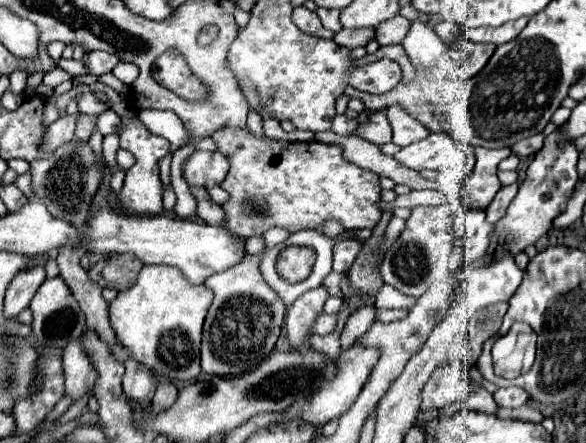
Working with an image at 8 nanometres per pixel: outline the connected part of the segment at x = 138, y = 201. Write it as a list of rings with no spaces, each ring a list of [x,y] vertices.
[[[100,82],[90,85],[80,84],[77,86],[77,92],[96,92],[103,90],[110,101],[110,109],[122,119],[122,129],[120,129],[120,147],[130,151],[136,157],[136,163],[126,171],[126,179],[124,179],[124,187],[118,193],[118,201],[122,203],[124,211],[128,213],[136,213],[136,215],[162,215],[164,213],[164,205],[162,205],[162,183],[160,183],[160,169],[158,163],[160,159],[170,151],[170,143],[164,137],[158,137],[154,133],[150,133],[144,123],[136,117],[136,111],[130,109],[126,105],[126,101],[120,97],[120,93],[116,93],[112,87],[108,87]]]

